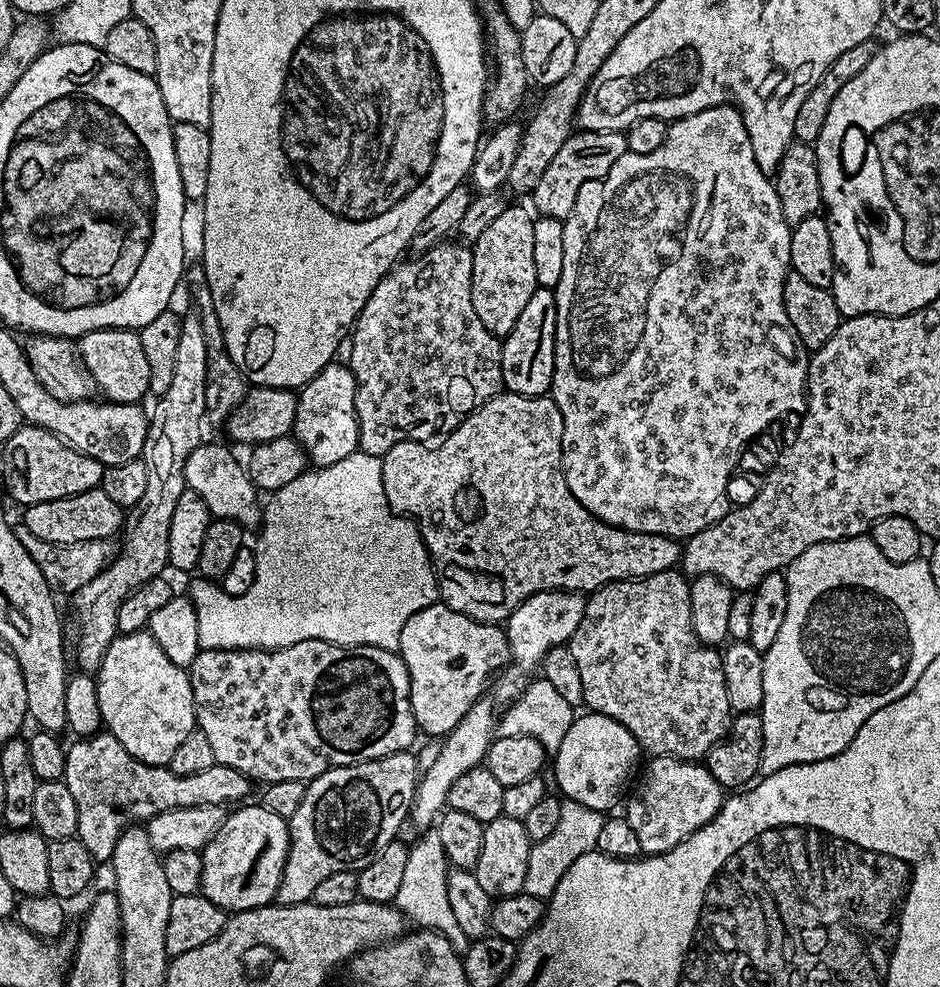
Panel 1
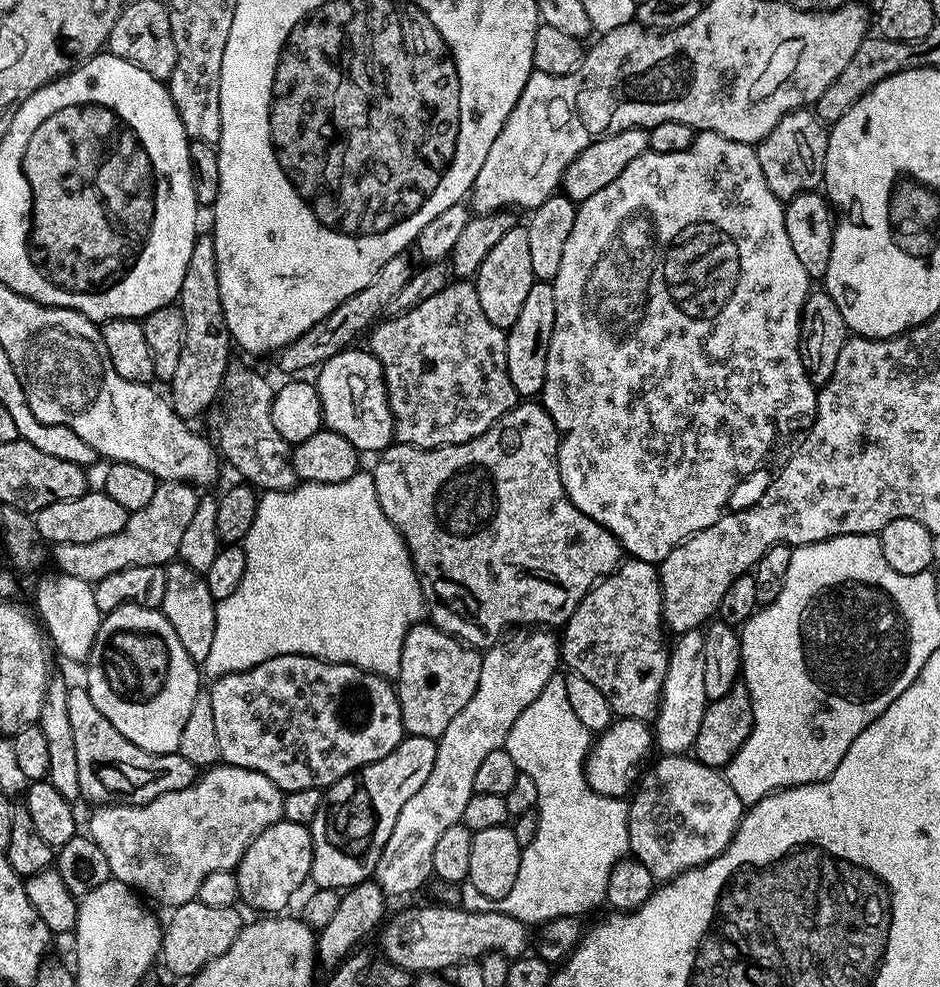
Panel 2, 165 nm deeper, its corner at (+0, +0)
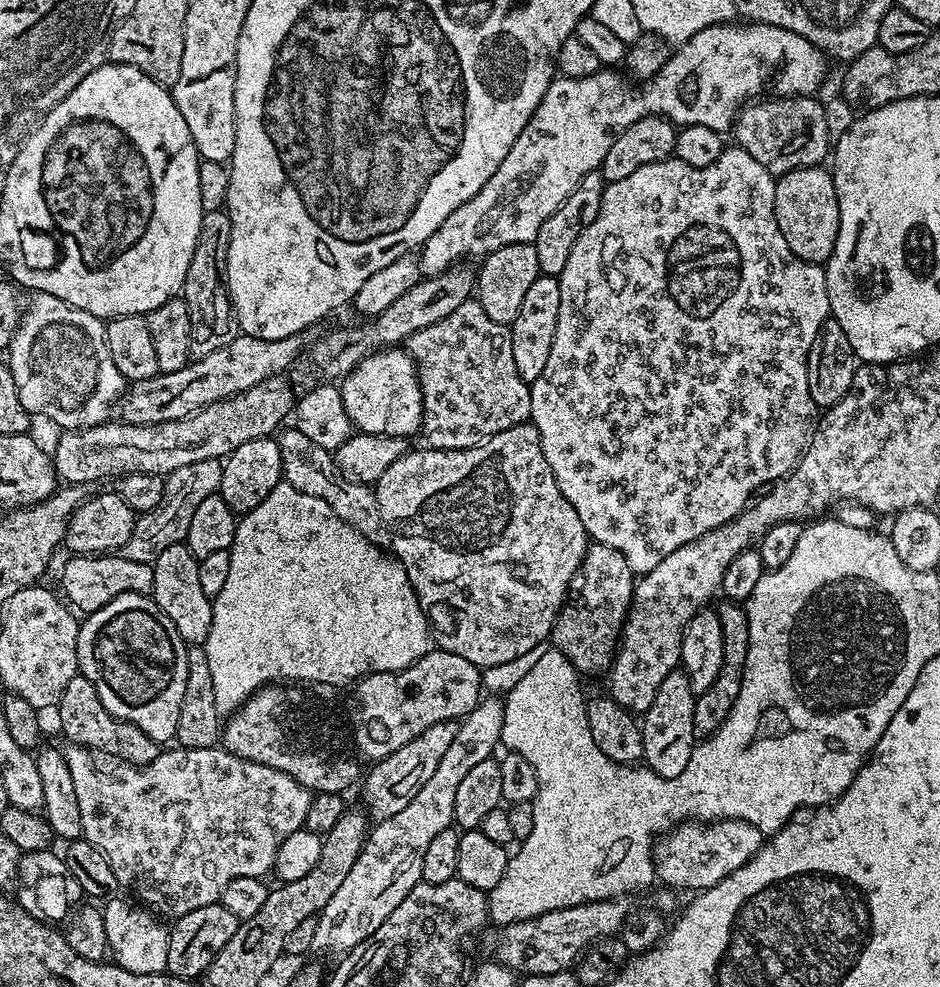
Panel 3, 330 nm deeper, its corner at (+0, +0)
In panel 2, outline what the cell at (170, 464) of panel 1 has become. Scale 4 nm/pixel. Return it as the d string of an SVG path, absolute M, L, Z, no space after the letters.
M197 235L186 266L186 278L182 278L178 307L184 323L184 337L182 355L178 357L178 366L170 382L170 403L179 416L192 418L215 400L217 403L224 386L224 376L230 367L228 355L234 352L232 337L228 334L226 318L222 314L222 298L218 294L218 268L211 235Z

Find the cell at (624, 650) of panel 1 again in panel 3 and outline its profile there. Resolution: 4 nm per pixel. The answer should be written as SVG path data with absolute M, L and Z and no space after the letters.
M589 543L584 561L578 566L568 587L568 595L556 620L552 623L551 647L556 648L576 667L581 674L587 672L607 673L616 654L620 629L632 605L632 592L636 589L637 577L630 562L605 544Z

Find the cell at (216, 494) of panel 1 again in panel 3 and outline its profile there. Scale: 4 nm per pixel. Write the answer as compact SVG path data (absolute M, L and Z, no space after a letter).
M37 292L31 297L33 300L27 301L26 307L23 309L20 317L20 325L16 328L16 333L11 342L8 343L6 349L6 363L12 377L14 378L14 386L18 386L18 398L22 402L22 406L33 417L45 416L48 420L53 420L57 424L57 429L81 429L94 427L96 424L103 424L109 419L108 411L113 411L114 405L121 399L122 393L126 388L124 376L118 370L118 366L114 366L114 358L110 358L110 346L106 346L106 334L104 333L106 324L103 319L94 314L90 314L86 310L78 310L74 306L70 306L66 302L62 302L62 298L54 298L45 292Z

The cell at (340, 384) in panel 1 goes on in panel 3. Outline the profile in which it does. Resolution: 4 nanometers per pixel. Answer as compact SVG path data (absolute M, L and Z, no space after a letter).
M393 346L382 348L379 352L371 352L365 360L358 362L353 372L343 377L339 390L342 394L342 406L346 406L356 432L412 438L415 432L417 435L423 429L424 403L422 402L420 379L416 376L416 362L403 347Z

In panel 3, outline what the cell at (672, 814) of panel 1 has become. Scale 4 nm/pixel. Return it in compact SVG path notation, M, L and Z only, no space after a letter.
M728 819L715 822L683 821L665 833L653 847L655 877L672 888L704 891L752 860L766 839L752 823Z

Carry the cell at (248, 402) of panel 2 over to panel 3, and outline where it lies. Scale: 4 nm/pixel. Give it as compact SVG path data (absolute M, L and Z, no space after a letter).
M295 426L286 428L278 436L282 450L283 483L294 486L294 490L302 490L302 494L314 494L314 498L322 498L322 502L329 504L334 514L342 518L342 522L358 530L358 534L366 537L371 544L391 545L392 536L382 522L375 491L367 484L346 482L346 478L338 474L338 466L333 453L327 452L322 446L317 446L315 442L310 442L310 438L306 438L306 434L302 434L302 430L298 430Z

